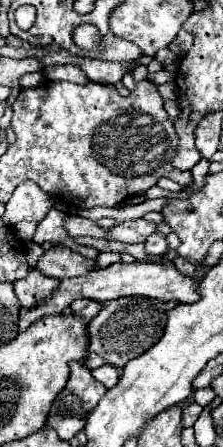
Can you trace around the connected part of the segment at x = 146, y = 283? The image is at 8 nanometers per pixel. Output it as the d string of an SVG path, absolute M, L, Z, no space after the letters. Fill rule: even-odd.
M168 260L168 262L116 262L104 270L92 270L86 276L80 278L64 278L58 286L58 290L54 292L52 300L38 304L32 310L22 308L20 310L20 332L24 332L32 322L36 322L42 316L48 314L60 314L66 306L72 304L72 300L76 298L92 298L98 302L108 302L108 300L116 300L122 296L146 296L146 298L156 298L160 302L182 302L182 304L192 304L196 302L198 296L198 280L192 280L190 276L184 276L176 270L176 266Z

